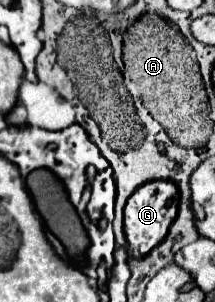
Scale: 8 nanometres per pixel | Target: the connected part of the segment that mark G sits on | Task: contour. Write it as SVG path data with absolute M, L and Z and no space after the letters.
M150 181L138 187L124 207L124 233L130 257L148 255L168 233L168 227L176 219L178 211L178 189L170 181Z

